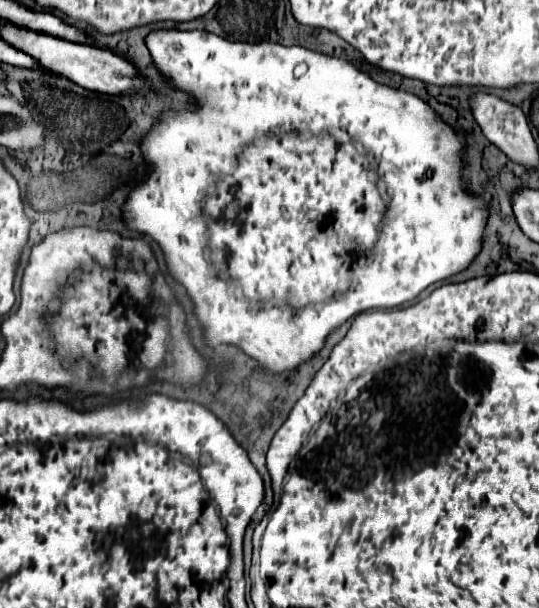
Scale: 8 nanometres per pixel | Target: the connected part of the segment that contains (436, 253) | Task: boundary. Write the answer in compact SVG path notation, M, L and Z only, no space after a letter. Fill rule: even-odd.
M153 30L153 32L147 34L145 44L147 44L147 48L149 48L149 52L151 52L151 56L153 56L153 62L157 64L157 68L159 68L167 78L171 78L173 84L175 84L177 88L189 90L189 92L199 100L199 108L197 108L197 110L185 110L185 112L179 112L179 114L177 114L177 112L167 112L167 114L163 114L163 116L161 116L161 124L159 124L159 126L153 126L151 132L145 136L145 140L143 140L145 158L147 158L147 162L153 164L155 168L153 168L153 172L147 176L147 180L145 180L143 184L139 184L139 186L133 190L133 194L129 194L129 202L125 202L125 208L123 208L123 212L125 212L125 222L127 222L129 228L139 230L139 232L143 232L143 234L149 234L153 240L157 240L157 242L161 244L161 248L163 248L163 252L165 252L165 260L167 260L169 272L187 288L189 296L191 296L193 302L195 302L195 312L197 312L197 316L199 316L199 320L201 320L201 324L203 324L203 328L205 328L205 342L207 342L209 346L239 344L239 348L245 350L251 358L259 360L261 366L271 368L271 370L277 370L277 372L289 370L289 368L299 366L301 362L309 360L311 356L315 356L315 354L323 348L323 340L327 338L327 334L329 334L333 328L341 326L341 324L343 324L345 320L349 320L351 316L355 316L355 314L359 314L359 312L365 312L365 310L373 310L373 308L395 308L395 306L399 306L399 304L403 304L403 302L409 302L409 300L417 298L427 286L431 286L431 284L435 284L435 282L439 282L439 280L451 276L451 274L461 272L465 266L469 266L469 260L473 260L473 258L477 256L477 246L481 246L481 232L483 232L483 228L485 228L487 212L485 212L483 200L477 198L477 196L473 196L473 194L467 194L467 192L461 188L461 182L459 182L459 178L461 178L461 154L459 154L459 152L461 152L461 148L463 148L463 138L461 138L459 134L455 134L453 128L449 128L447 124L443 124L443 122L437 118L437 114L435 114L421 98L417 98L417 96L413 96L413 94L407 94L407 92L401 92L401 90L395 90L395 88L389 88L389 86L385 86L385 84L373 82L367 74L359 72L353 64L349 64L349 62L345 62L345 60L341 60L341 58L331 58L331 56L325 56L325 54L319 54L319 52L311 52L311 50L301 48L301 46L281 46L281 44L273 44L273 42L259 42L259 44L229 42L229 40L219 38L219 36L215 36L215 34L197 32L197 30L193 30L193 32L181 32L181 30ZM221 256L227 256L227 266L225 266L225 262L217 262L217 268L221 268L221 272L227 270L227 274L219 274L217 268L213 266L213 264L215 264L213 258L221 258Z

